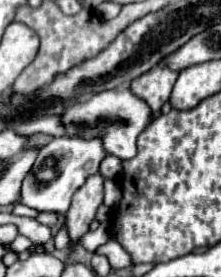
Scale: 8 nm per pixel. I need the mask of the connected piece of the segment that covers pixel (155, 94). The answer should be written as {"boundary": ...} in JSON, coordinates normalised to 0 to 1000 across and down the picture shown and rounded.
{"boundary":[[[688,245],[679,260],[597,289],[588,325],[606,347],[652,361],[679,383],[679,397],[724,404],[724,390],[769,354],[769,332],[778,332],[796,282],[805,282],[805,267],[787,267],[778,253],[697,253]]]}

